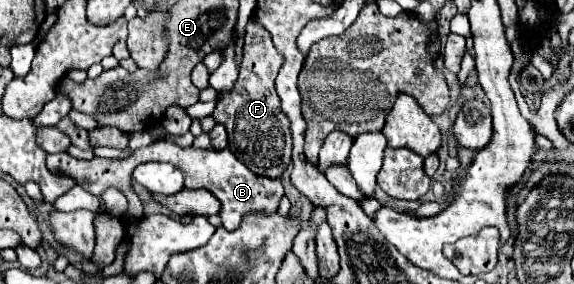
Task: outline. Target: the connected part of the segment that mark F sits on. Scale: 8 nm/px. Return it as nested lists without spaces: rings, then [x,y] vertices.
[[[251,16],[244,36],[244,56],[240,64],[240,76],[232,90],[218,92],[216,108],[212,116],[216,122],[224,124],[228,130],[230,152],[246,164],[254,174],[278,178],[290,166],[290,120],[282,114],[278,94],[274,90],[274,80],[278,68],[282,66],[282,56],[276,52],[270,33],[257,24]]]

